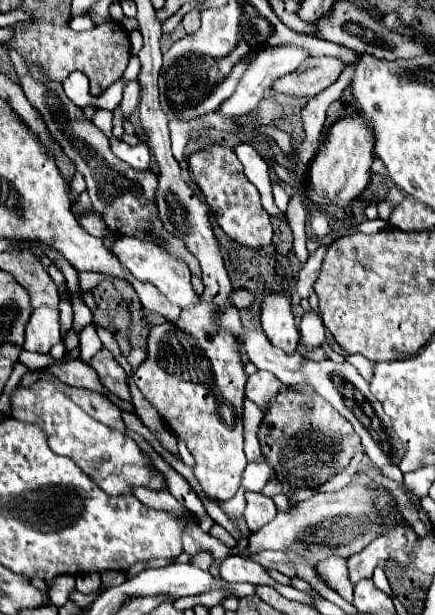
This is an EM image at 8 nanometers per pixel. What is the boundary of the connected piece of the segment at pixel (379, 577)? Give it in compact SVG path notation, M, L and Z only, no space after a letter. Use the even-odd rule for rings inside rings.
M380 567L375 568L372 580L377 588L382 590L384 593L388 594L388 596L390 596L390 598L392 599L393 596L391 594L392 593L391 586L388 582L388 579L386 578L386 574L384 570L380 570L380 569L382 568Z

